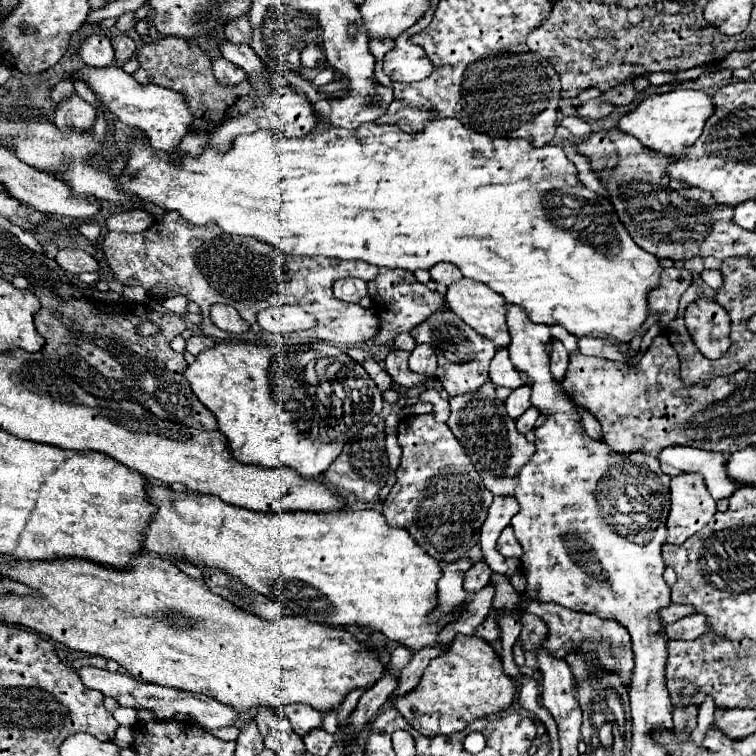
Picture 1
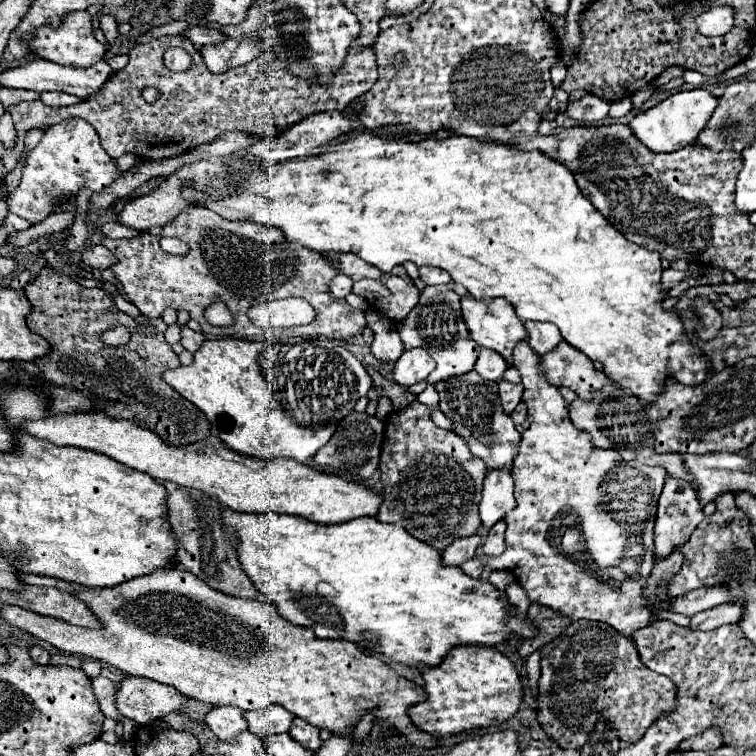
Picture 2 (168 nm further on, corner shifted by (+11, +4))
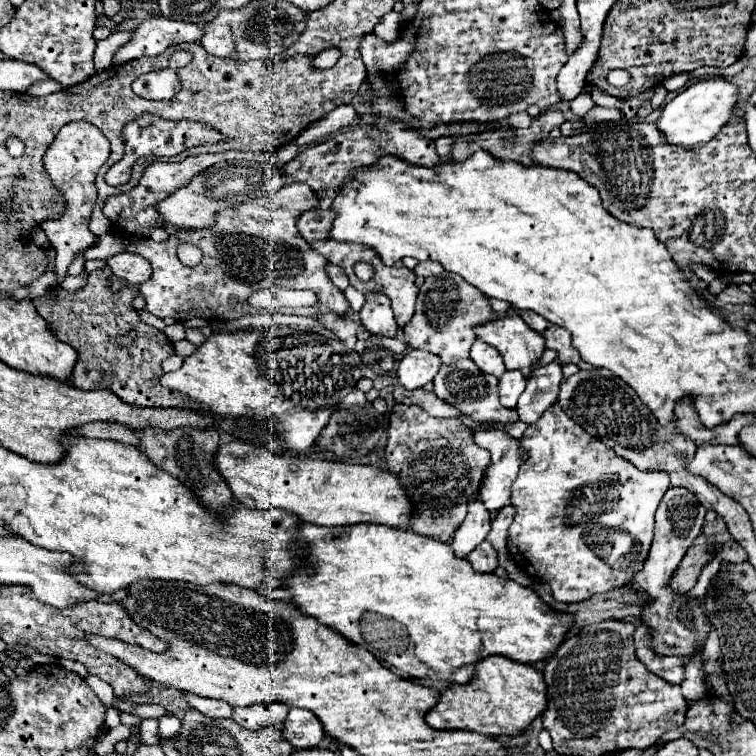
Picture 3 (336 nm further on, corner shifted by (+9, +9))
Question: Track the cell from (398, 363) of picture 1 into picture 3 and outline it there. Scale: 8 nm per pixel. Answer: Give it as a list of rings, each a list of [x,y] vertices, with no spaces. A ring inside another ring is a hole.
[[[380,291],[366,293],[366,303],[360,309],[360,321],[374,335],[396,337],[398,325],[394,321],[390,299]]]

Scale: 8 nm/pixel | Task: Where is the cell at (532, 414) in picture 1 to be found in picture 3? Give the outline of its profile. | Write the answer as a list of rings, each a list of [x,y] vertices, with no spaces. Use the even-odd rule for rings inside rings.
[[[552,361],[544,367],[538,367],[528,379],[526,391],[518,401],[518,415],[524,423],[534,423],[538,417],[558,399],[558,385],[562,381],[562,363]]]

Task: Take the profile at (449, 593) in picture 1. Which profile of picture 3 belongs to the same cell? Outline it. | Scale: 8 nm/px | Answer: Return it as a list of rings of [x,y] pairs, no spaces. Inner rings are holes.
[[[474,495],[474,499],[470,499],[468,503],[466,519],[454,533],[454,541],[452,541],[454,553],[458,557],[466,557],[476,545],[480,545],[490,531],[490,521],[492,521],[490,511],[484,507],[480,497]]]

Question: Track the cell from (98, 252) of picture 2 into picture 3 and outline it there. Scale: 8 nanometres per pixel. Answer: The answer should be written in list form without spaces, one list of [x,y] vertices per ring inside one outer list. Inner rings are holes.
[[[128,251],[108,259],[108,267],[118,279],[126,281],[128,285],[140,285],[152,277],[152,265],[146,263],[142,255],[128,253]]]

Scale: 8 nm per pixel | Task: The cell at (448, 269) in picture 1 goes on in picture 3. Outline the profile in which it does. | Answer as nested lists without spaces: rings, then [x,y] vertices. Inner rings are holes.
[[[426,261],[426,263],[418,263],[416,267],[414,267],[414,273],[416,275],[422,275],[422,277],[430,277],[430,275],[440,275],[444,269],[442,269],[442,265],[440,263],[434,263],[434,261]]]

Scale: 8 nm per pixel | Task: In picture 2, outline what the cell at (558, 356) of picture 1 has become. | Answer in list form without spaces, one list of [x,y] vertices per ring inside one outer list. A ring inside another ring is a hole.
[[[526,320],[524,322],[524,328],[528,332],[528,344],[540,356],[552,352],[558,346],[558,342],[562,340],[558,328],[554,324],[548,324],[548,322],[532,322],[532,320]]]

